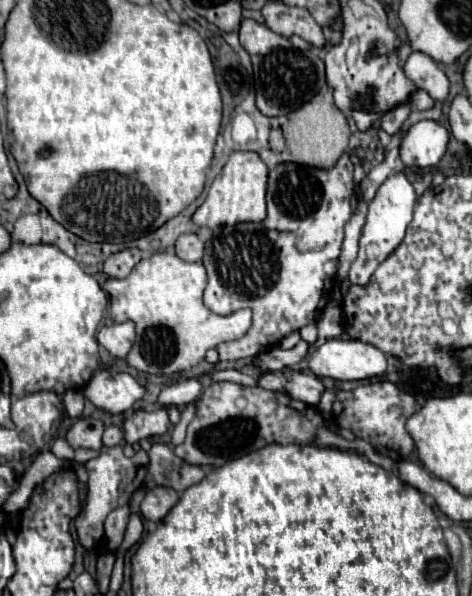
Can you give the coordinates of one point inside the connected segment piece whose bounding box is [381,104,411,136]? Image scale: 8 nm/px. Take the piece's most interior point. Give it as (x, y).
(392, 121)

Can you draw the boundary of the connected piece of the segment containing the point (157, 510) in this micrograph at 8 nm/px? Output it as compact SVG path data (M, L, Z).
M157 486L149 490L141 502L141 516L151 522L159 522L165 518L165 514L177 504L179 494L173 488Z

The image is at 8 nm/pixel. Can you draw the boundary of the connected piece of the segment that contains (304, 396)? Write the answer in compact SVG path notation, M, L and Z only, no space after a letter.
M291 370L287 374L287 380L285 380L285 392L295 400L317 406L321 394L325 392L325 388L323 388L323 384L321 384L321 380L317 376Z

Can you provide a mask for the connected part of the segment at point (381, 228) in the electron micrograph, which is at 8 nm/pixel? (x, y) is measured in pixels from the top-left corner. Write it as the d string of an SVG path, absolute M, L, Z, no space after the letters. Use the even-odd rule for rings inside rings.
M391 174L377 190L375 198L369 202L369 212L367 212L367 222L363 226L363 234L359 240L359 256L351 264L349 270L349 282L351 284L367 284L375 268L401 244L407 224L411 222L413 216L413 206L417 202L417 194L413 190L413 184L405 178L405 174Z

